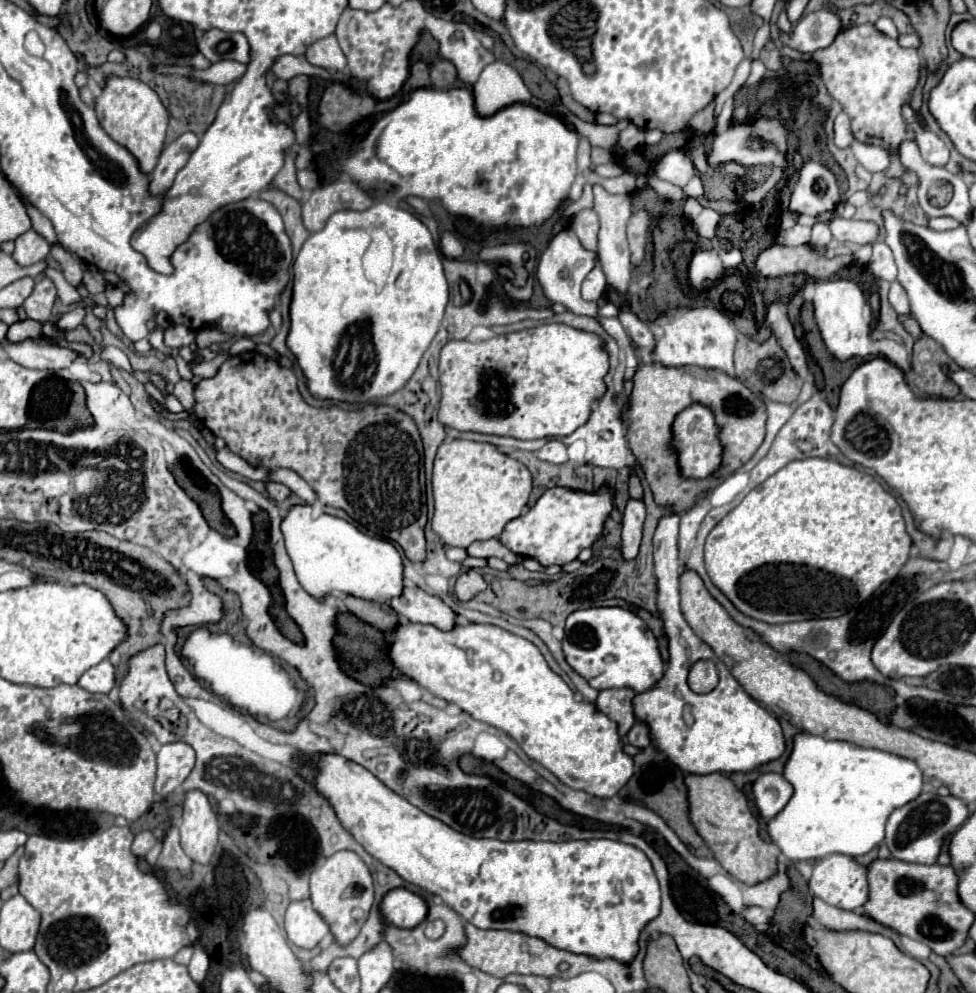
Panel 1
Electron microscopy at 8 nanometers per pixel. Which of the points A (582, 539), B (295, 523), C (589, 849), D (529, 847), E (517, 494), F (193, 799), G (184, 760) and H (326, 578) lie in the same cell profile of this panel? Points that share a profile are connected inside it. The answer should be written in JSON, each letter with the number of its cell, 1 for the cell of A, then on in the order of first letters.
{"A":1,"B":2,"C":3,"D":3,"E":4,"F":5,"G":6,"H":2}

